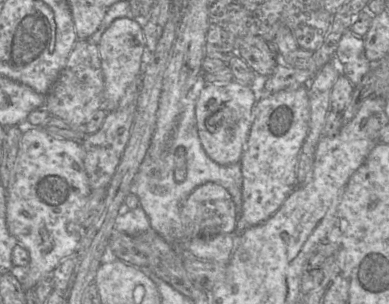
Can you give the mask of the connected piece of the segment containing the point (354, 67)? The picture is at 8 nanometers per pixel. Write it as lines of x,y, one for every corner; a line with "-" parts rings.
350,29
342,35
335,56
343,67
343,75
354,86
373,66
366,58
363,37
355,35

